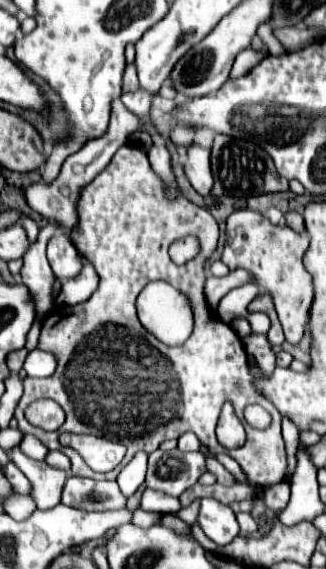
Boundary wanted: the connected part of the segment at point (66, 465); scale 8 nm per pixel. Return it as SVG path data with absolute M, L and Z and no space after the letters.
M58 450L56 452L50 452L46 456L46 464L52 466L52 468L60 468L64 472L70 472L70 460L62 452L58 452Z

